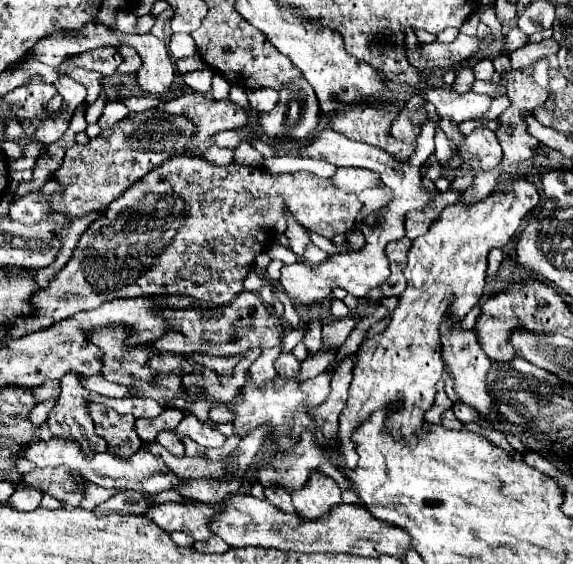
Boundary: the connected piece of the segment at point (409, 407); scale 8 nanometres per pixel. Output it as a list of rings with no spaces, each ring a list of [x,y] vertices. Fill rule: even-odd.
[[[514,179],[512,183],[506,183],[500,191],[492,193],[490,197],[486,197],[484,201],[478,201],[476,205],[472,205],[470,209],[464,209],[462,205],[454,205],[454,207],[446,207],[442,211],[442,215],[438,217],[438,221],[434,221],[428,229],[426,235],[414,239],[414,245],[408,253],[408,265],[404,269],[406,275],[406,291],[400,297],[398,307],[390,313],[390,323],[388,327],[366,339],[360,345],[360,353],[356,355],[356,365],[352,369],[354,379],[350,383],[350,397],[348,403],[340,415],[340,429],[338,429],[338,437],[342,441],[342,453],[344,453],[344,461],[348,465],[348,469],[356,469],[358,463],[358,455],[356,455],[356,447],[350,441],[352,431],[366,421],[366,417],[370,417],[370,413],[376,407],[386,407],[390,401],[394,401],[400,393],[404,395],[404,407],[396,413],[390,415],[390,419],[386,421],[388,429],[400,429],[404,435],[404,441],[416,441],[414,433],[422,427],[422,419],[424,413],[432,407],[434,397],[436,397],[436,383],[442,379],[444,375],[444,363],[442,363],[442,355],[440,355],[440,325],[446,317],[450,317],[454,323],[460,323],[466,313],[480,301],[482,291],[484,291],[484,279],[486,279],[486,259],[490,249],[494,247],[506,247],[508,241],[512,239],[512,235],[516,233],[522,217],[534,209],[540,201],[540,195],[536,191],[536,187],[530,181],[520,181]],[[376,397],[382,397],[378,403],[374,405]]]

